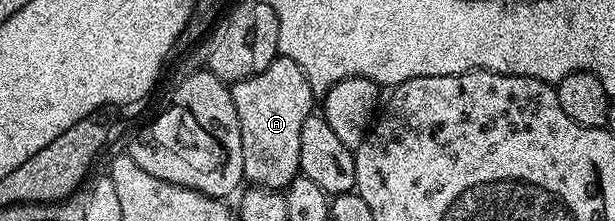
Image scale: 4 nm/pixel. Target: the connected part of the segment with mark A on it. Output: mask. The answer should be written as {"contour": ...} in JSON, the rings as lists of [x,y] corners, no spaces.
{"contour":[[[278,56],[267,68],[263,68],[263,72],[259,72],[255,76],[245,78],[241,82],[234,82],[231,86],[233,92],[233,103],[235,104],[235,112],[239,116],[239,132],[243,136],[243,172],[245,173],[244,181],[253,186],[264,186],[266,190],[284,191],[286,187],[292,184],[294,178],[299,174],[301,165],[299,164],[299,132],[303,132],[303,120],[307,120],[309,115],[314,113],[315,95],[312,86],[309,85],[307,76],[303,72],[303,68],[299,68],[299,64],[295,64],[295,60],[290,58],[282,58]]]}

